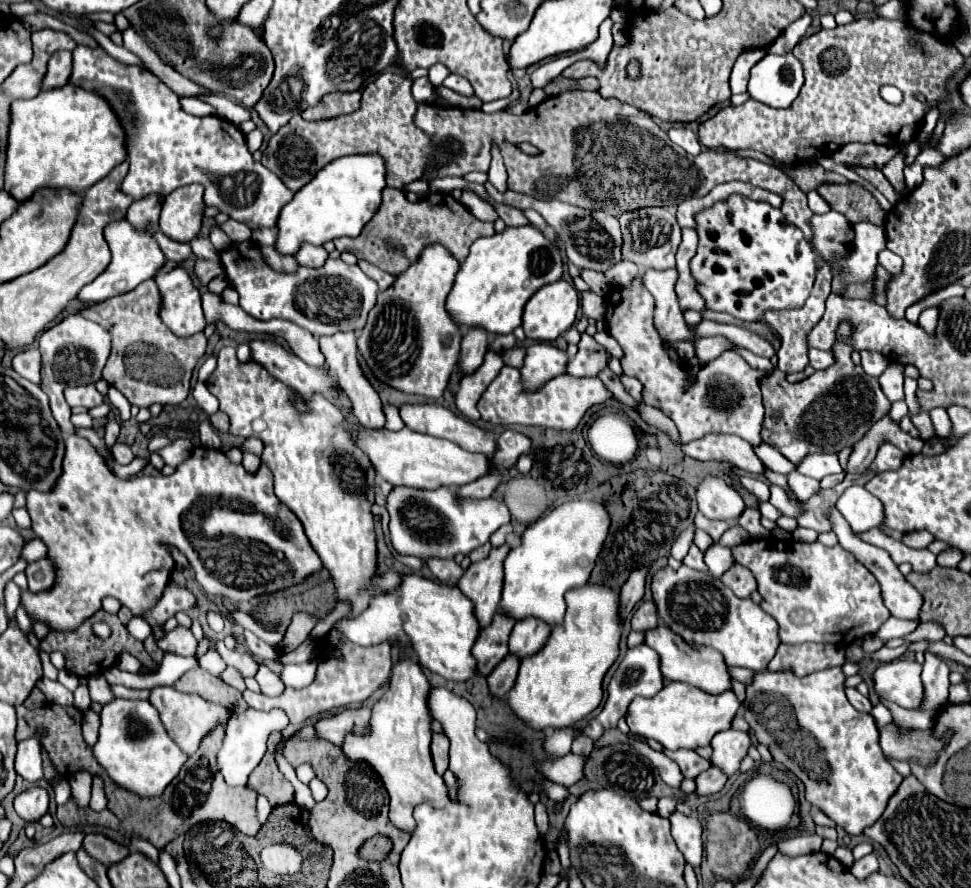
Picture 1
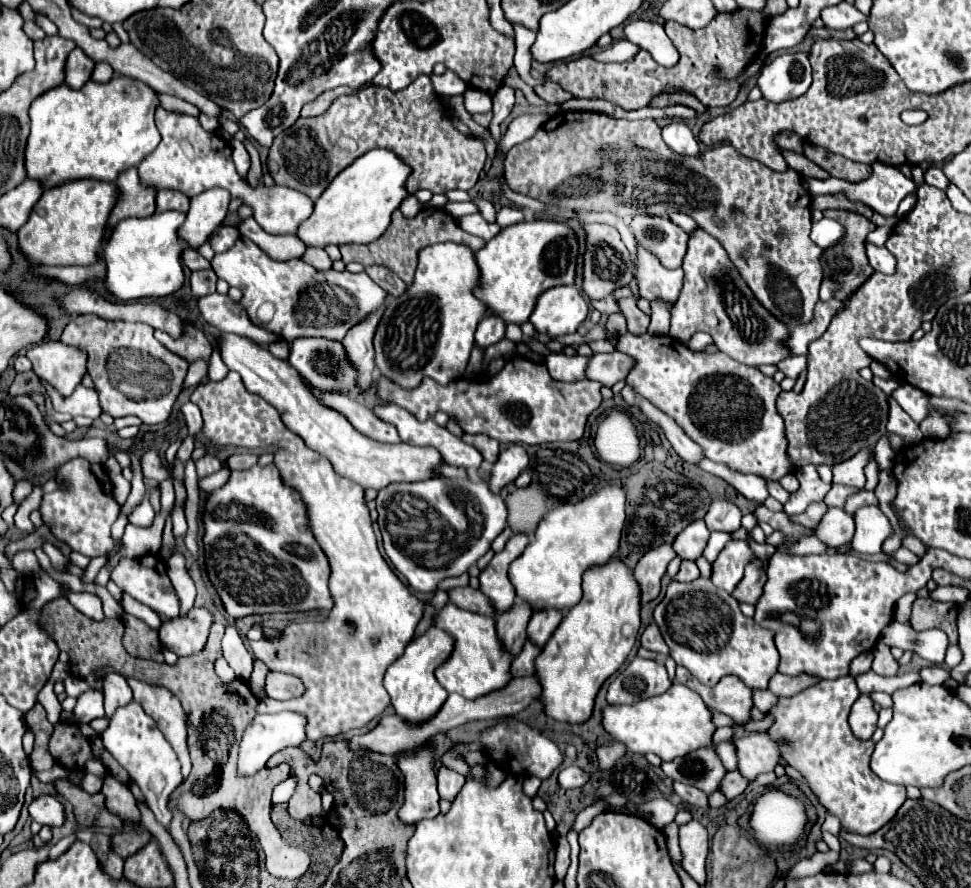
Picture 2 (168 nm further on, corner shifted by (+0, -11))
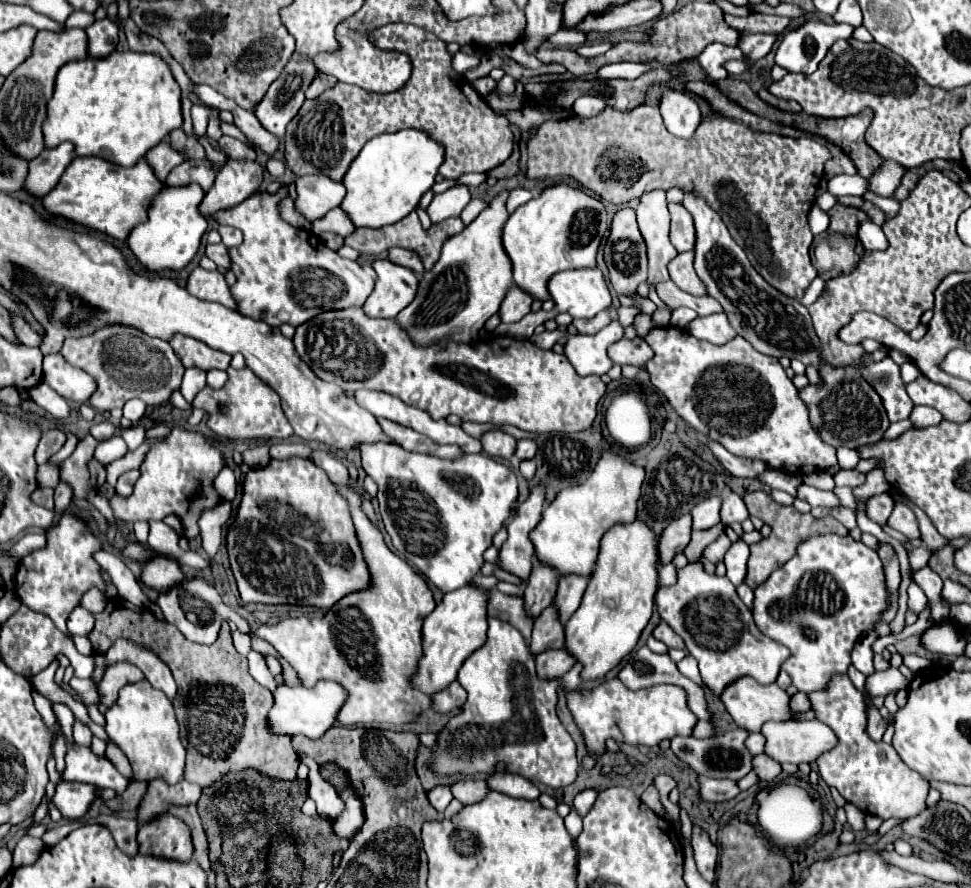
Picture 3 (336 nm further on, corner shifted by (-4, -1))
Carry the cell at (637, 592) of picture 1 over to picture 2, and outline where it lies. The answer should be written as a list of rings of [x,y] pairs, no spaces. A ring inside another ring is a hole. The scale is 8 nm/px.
[[[661,545],[649,553],[645,553],[637,567],[633,569],[633,577],[637,577],[641,587],[641,605],[653,601],[659,595],[661,579],[667,571],[667,563],[675,557],[675,551],[671,545]]]

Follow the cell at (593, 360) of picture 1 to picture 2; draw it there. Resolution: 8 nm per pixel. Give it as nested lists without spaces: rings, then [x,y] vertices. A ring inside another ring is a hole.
[[[617,351],[609,355],[593,355],[589,359],[585,377],[591,381],[599,381],[603,387],[613,387],[617,381],[625,379],[631,367],[633,367],[633,359]]]

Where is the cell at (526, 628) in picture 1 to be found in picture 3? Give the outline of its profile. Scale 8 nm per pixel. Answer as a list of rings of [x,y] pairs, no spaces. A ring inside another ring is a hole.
[[[569,575],[569,577],[561,577],[559,581],[559,589],[557,589],[557,597],[555,597],[555,605],[559,609],[559,619],[561,623],[567,623],[571,619],[571,615],[577,611],[583,593],[589,585],[589,577],[577,577],[577,575]]]

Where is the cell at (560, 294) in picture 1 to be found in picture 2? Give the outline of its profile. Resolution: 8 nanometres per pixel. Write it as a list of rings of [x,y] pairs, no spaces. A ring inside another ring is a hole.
[[[561,285],[545,291],[529,317],[537,333],[561,337],[575,333],[587,317],[587,299],[573,287]]]

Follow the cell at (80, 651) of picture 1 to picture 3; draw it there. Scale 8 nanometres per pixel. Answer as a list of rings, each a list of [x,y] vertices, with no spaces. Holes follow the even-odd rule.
[[[111,597],[105,611],[95,615],[95,627],[89,639],[95,653],[105,653],[119,637],[129,637],[153,649],[175,677],[179,689],[173,707],[181,727],[181,741],[187,749],[187,781],[207,787],[221,775],[247,767],[255,767],[277,779],[297,777],[301,761],[291,745],[291,737],[271,733],[269,723],[265,723],[273,707],[273,695],[249,675],[247,659],[235,651],[227,623],[221,627],[219,639],[213,645],[199,645],[187,641],[177,627],[157,619],[149,609],[139,609],[121,597]]]

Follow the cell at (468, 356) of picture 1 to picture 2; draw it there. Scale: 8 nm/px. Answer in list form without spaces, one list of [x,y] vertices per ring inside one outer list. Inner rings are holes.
[[[485,317],[477,325],[475,331],[475,345],[485,351],[489,345],[499,343],[505,337],[505,323],[499,317]]]

